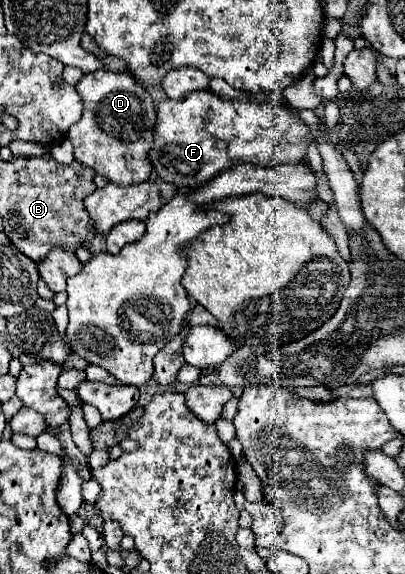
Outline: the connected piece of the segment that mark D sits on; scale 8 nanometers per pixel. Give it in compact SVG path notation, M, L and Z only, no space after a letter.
M109 70L85 74L77 84L77 92L83 98L83 116L67 132L75 148L75 160L91 166L113 184L125 186L149 180L151 164L147 162L147 150L151 150L157 122L149 92L129 74L115 74Z

